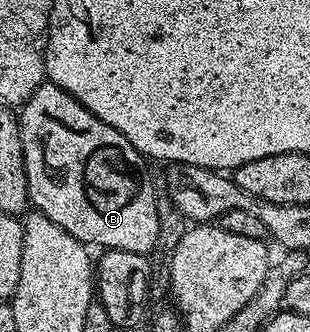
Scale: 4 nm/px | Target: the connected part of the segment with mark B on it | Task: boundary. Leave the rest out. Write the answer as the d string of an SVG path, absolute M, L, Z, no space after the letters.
M48 80L42 82L41 87L20 107L19 125L23 144L23 164L27 172L27 192L36 213L47 216L47 220L55 220L55 224L59 224L59 228L63 228L63 232L71 232L71 236L75 236L80 242L84 242L90 247L101 246L100 248L105 250L122 250L146 256L152 255L152 250L157 246L157 237L161 234L161 214L157 211L157 194L153 191L152 180L145 175L146 159L130 144L127 136L123 136L118 130L111 128L111 124L103 124L103 120L99 120L99 116L87 112L87 108L83 108L83 104L79 104L79 100L75 100L75 96L71 96L66 90Z

